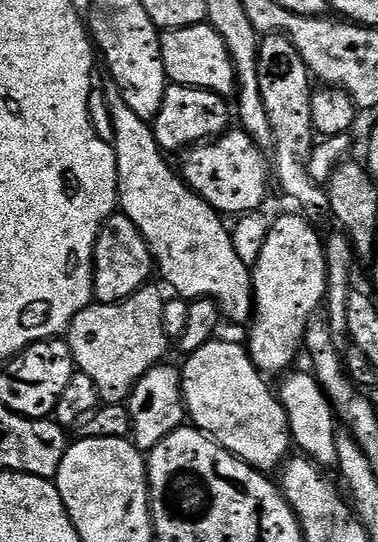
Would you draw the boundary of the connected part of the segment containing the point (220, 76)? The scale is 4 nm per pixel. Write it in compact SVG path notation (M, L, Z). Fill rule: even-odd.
M204 21L192 27L179 27L176 31L164 30L159 40L165 73L172 84L199 87L202 91L212 91L224 97L236 94L237 80L231 54L221 33L214 31L210 23Z

